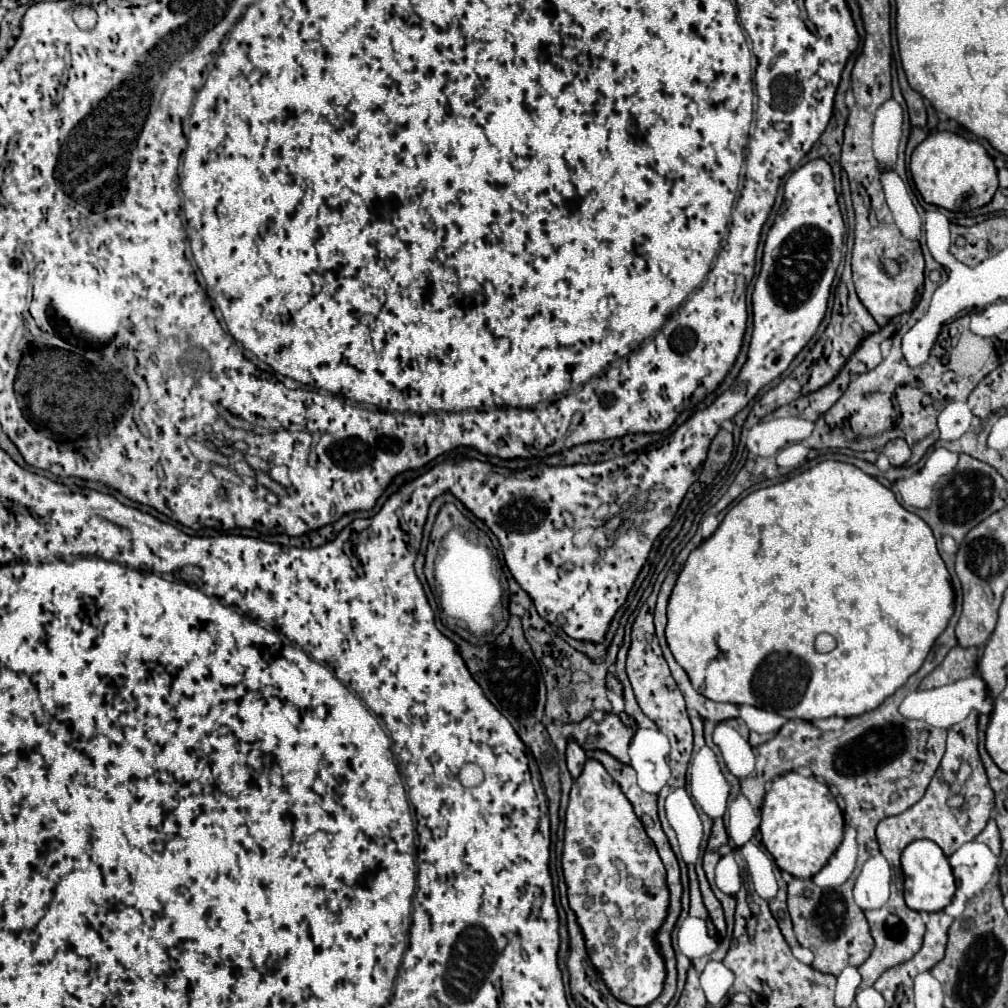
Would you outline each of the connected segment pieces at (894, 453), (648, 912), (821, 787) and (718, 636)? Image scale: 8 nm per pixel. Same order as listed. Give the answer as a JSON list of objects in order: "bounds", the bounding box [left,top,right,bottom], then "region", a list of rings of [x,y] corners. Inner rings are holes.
[{"bounds":[882,439,910,467],"region":[[[904,439],[888,441],[888,445],[884,447],[882,453],[890,459],[890,463],[894,467],[900,467],[900,465],[904,465],[910,459],[910,447],[908,447],[908,443]]]},{"bounds":[564,759,668,1007],"region":[[[588,759],[580,777],[574,781],[570,791],[570,803],[566,811],[566,835],[564,835],[564,877],[568,883],[568,901],[572,911],[576,913],[578,925],[584,931],[586,949],[590,951],[590,959],[594,967],[602,973],[604,981],[608,983],[610,991],[634,1005],[644,1007],[650,1005],[662,991],[662,983],[666,977],[664,961],[658,953],[658,945],[654,941],[654,931],[660,927],[660,923],[666,917],[668,909],[668,887],[666,887],[666,869],[656,853],[656,847],[652,845],[650,837],[644,831],[644,825],[634,815],[634,809],[630,801],[624,797],[620,785],[612,781],[604,765],[596,759]],[[596,867],[598,869],[598,881],[604,883],[604,887],[590,885],[586,887],[586,869]]]},{"bounds":[760,771,844,879],"region":[[[794,771],[772,783],[764,797],[760,819],[764,847],[782,871],[800,879],[814,877],[826,865],[844,833],[844,815],[836,799],[828,793],[828,787],[814,777],[804,777]]]},{"bounds":[666,461,954,721],"region":[[[822,461],[796,477],[748,493],[740,503],[736,503],[726,513],[716,533],[704,539],[688,555],[668,601],[666,641],[676,663],[690,677],[692,687],[700,695],[712,701],[724,701],[734,705],[746,703],[770,713],[774,713],[776,709],[776,713],[786,719],[802,719],[802,721],[814,721],[826,717],[850,719],[882,705],[886,697],[896,693],[896,689],[900,689],[908,681],[908,677],[922,667],[934,641],[946,629],[952,613],[954,613],[954,591],[950,585],[950,573],[946,571],[946,565],[938,555],[932,529],[916,513],[904,509],[896,501],[896,495],[888,487],[884,487],[876,477],[866,475],[864,471],[860,471],[850,463]],[[818,633],[834,635],[838,647],[830,653],[816,653],[814,637]]]}]

